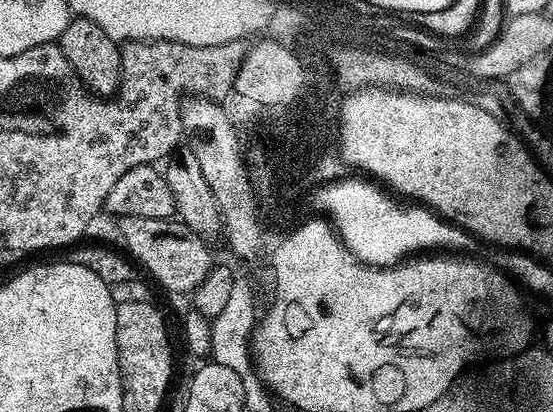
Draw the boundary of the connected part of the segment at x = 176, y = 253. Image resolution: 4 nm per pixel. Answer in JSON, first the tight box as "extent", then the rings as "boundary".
{"extent":[127,217,214,295],"boundary":[[[132,217],[132,245],[127,250],[133,262],[144,264],[144,269],[168,293],[190,295],[206,279],[214,267],[209,242],[203,241],[179,219],[146,219]]]}

